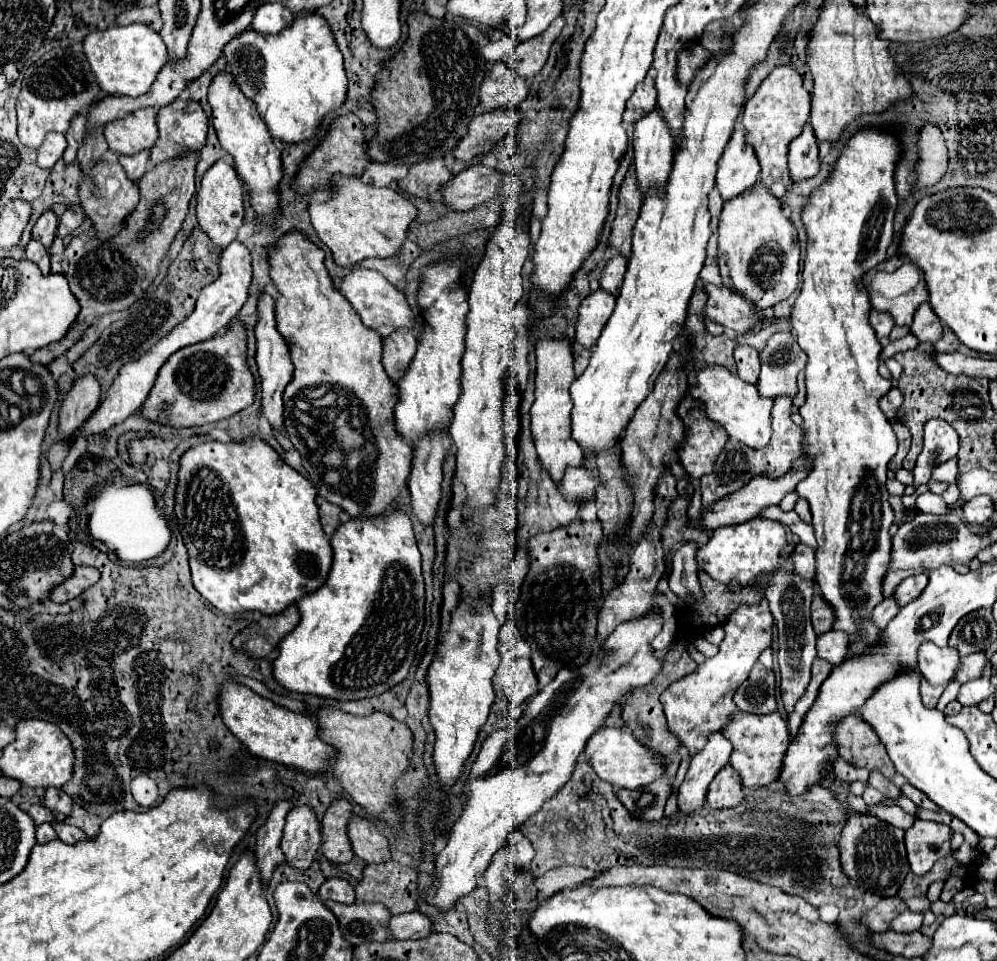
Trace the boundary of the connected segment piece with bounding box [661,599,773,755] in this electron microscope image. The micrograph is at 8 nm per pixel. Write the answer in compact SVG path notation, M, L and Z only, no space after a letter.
M761 599L759 605L739 607L723 623L723 629L725 639L719 645L719 653L705 659L695 673L671 683L669 689L661 695L669 731L679 737L681 745L687 747L691 755L695 755L695 751L701 751L703 743L707 743L707 735L711 735L711 731L723 729L727 719L737 711L733 703L737 687L749 677L749 671L753 669L761 651L771 645L773 615L767 607L767 601Z

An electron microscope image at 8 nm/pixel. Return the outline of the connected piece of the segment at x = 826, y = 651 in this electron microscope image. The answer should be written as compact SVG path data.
M831 629L817 639L817 657L829 661L831 665L843 663L851 647L851 637L845 631Z

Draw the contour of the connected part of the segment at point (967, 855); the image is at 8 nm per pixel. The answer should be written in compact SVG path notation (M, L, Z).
M919 809L917 811L917 817L921 819L933 819L933 821L943 821L947 823L953 831L959 831L965 835L965 843L953 851L949 855L949 865L951 865L951 871L953 873L953 867L961 867L961 869L969 869L967 875L965 875L965 887L975 887L977 885L977 871L979 871L979 865L981 865L981 857L979 857L979 835L975 835L975 831L971 831L963 821L955 819L953 815L947 815L945 811L937 811L937 813L931 813L931 811L925 811L925 809Z

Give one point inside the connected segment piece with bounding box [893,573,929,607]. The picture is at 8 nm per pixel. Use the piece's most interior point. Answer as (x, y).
(909, 589)

